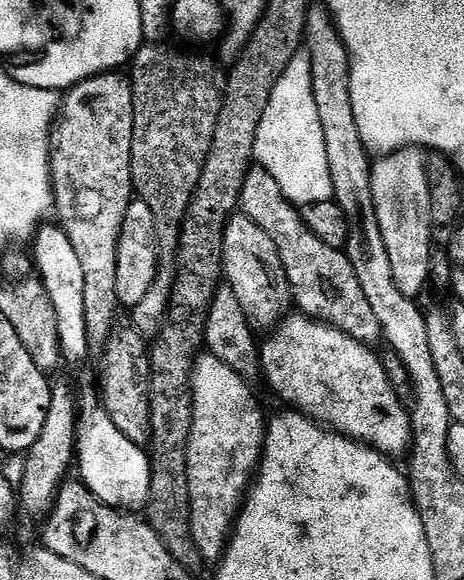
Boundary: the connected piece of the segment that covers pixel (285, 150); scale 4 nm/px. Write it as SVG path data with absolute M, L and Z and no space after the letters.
M297 56L290 61L284 75L274 84L269 103L257 128L253 159L273 174L283 186L283 192L297 207L307 208L316 202L327 202L333 197L330 168L327 167L326 142L323 139L322 125L319 123L318 109L311 91L311 64L307 57Z

